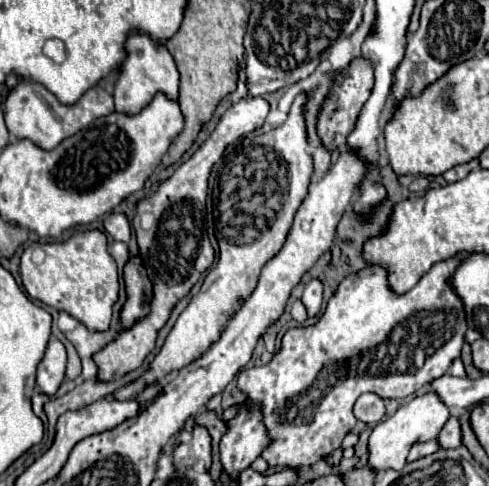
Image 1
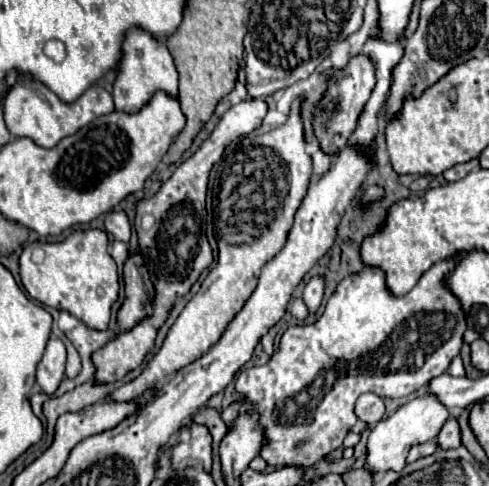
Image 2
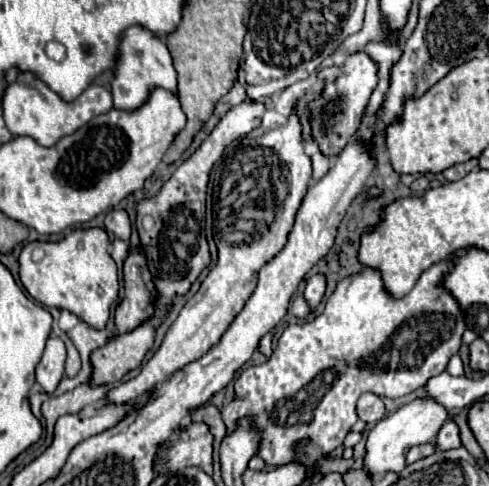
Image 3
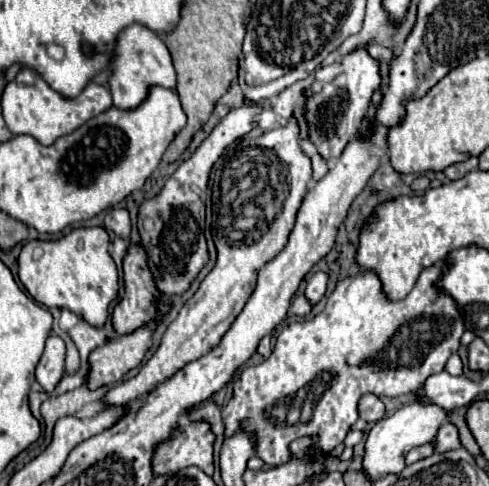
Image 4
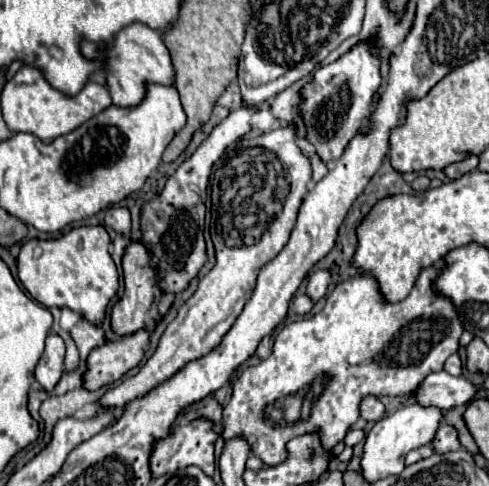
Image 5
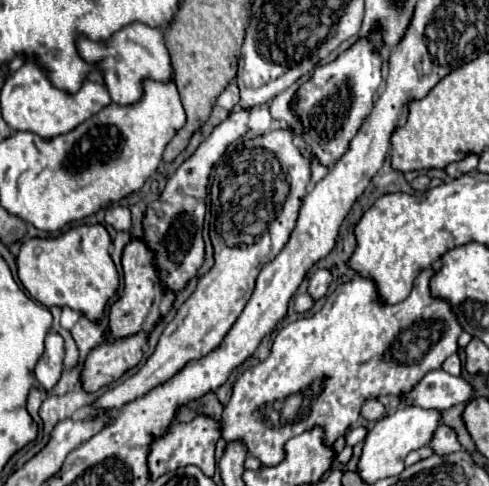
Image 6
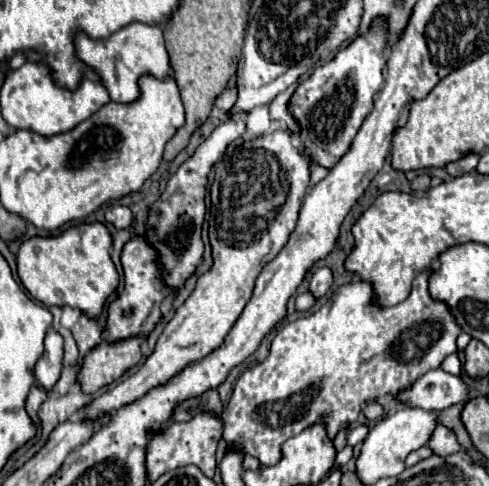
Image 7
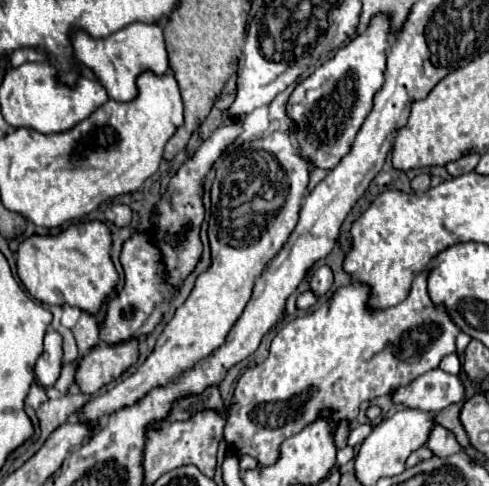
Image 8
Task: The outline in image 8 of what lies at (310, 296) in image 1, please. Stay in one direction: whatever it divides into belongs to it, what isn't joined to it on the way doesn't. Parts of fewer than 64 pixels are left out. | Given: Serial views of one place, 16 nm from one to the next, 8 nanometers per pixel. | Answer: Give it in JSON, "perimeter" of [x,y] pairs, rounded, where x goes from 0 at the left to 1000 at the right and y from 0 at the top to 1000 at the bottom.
{"perimeter":[[[654,547],[646,551],[638,576],[634,576],[634,597],[642,597],[650,609],[663,609],[679,588],[679,556],[675,547]]]}

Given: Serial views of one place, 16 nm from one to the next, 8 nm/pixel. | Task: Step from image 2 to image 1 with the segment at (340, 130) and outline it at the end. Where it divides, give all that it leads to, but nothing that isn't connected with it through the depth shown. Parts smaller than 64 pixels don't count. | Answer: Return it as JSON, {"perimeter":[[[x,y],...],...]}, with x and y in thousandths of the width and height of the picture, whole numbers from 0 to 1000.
{"perimeter":[[[744,115],[720,119],[712,140],[687,152],[687,160],[675,177],[675,193],[663,202],[650,243],[646,243],[650,284],[671,313],[683,313],[683,309],[708,300],[708,288],[712,288],[720,263],[728,259],[732,235],[736,235],[740,218],[748,214],[761,181],[765,181],[765,136]]]}

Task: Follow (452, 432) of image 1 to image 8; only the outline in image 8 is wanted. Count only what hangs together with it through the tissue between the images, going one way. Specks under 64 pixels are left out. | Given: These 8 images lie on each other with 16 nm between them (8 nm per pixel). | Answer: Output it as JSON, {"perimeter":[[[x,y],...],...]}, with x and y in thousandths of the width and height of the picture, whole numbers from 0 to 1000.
{"perimeter":[[[892,872],[892,881],[883,881],[883,897],[875,897],[875,914],[867,914],[888,938],[924,938],[933,930],[945,926],[945,918],[933,909],[928,893],[920,893],[912,881],[904,881],[900,872]]]}

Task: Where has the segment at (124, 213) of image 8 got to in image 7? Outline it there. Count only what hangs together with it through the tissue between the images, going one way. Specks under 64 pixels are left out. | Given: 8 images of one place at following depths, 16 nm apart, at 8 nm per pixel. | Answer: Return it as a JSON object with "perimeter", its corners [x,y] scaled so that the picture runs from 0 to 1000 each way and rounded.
{"perimeter":[[[225,420],[217,428],[217,457],[233,461],[237,469],[262,469],[270,457],[270,436],[262,424],[249,420]]]}

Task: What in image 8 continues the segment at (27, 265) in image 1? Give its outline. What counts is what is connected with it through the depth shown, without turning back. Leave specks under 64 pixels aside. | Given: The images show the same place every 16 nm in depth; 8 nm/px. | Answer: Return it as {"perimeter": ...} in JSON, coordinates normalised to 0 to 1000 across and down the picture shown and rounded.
{"perimeter":[[[204,453],[143,461],[123,481],[70,481],[37,506],[37,572],[57,605],[90,626],[143,626],[192,646],[241,580],[237,551],[221,523],[225,502],[225,469]]]}

